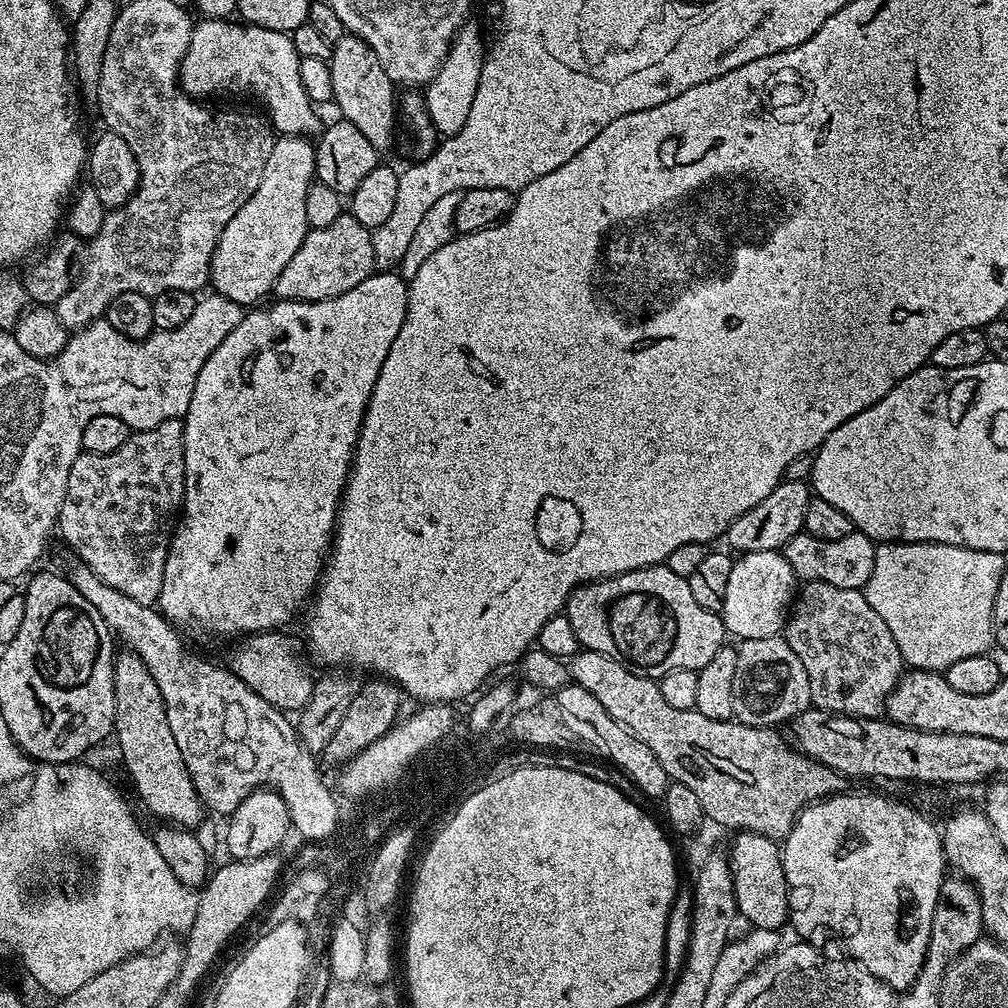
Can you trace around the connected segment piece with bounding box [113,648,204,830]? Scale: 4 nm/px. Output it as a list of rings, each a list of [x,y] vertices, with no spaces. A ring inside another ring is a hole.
[[[123,649],[113,659],[115,692],[114,738],[122,754],[130,780],[147,810],[160,821],[177,824],[188,830],[195,829],[202,820],[204,807],[193,786],[189,771],[179,753],[178,742],[167,721],[162,692],[145,663],[131,649]]]

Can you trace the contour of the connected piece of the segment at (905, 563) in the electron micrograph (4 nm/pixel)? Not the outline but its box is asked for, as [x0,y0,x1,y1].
[862,542,1005,673]

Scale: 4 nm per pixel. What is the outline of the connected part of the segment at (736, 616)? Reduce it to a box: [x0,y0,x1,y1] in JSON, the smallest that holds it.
[722,551,798,640]

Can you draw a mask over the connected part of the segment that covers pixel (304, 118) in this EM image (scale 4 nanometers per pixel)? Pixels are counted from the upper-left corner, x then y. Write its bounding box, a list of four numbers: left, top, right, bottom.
[180,18,318,137]

